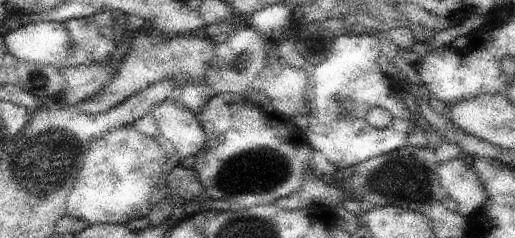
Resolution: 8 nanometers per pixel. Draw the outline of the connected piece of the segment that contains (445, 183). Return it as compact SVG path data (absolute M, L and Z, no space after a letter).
M461 156L440 162L438 174L446 197L450 196L457 202L457 211L462 216L471 217L488 202L484 185Z

